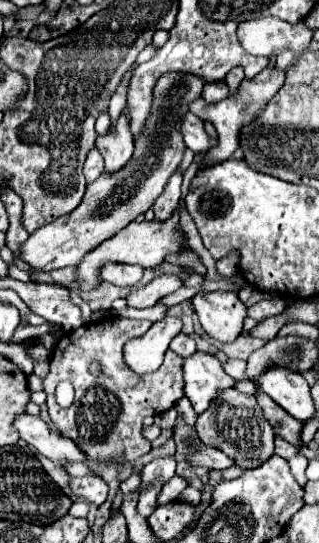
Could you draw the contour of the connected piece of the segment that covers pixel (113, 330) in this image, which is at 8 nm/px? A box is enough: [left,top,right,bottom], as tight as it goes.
[44,316,184,464]

